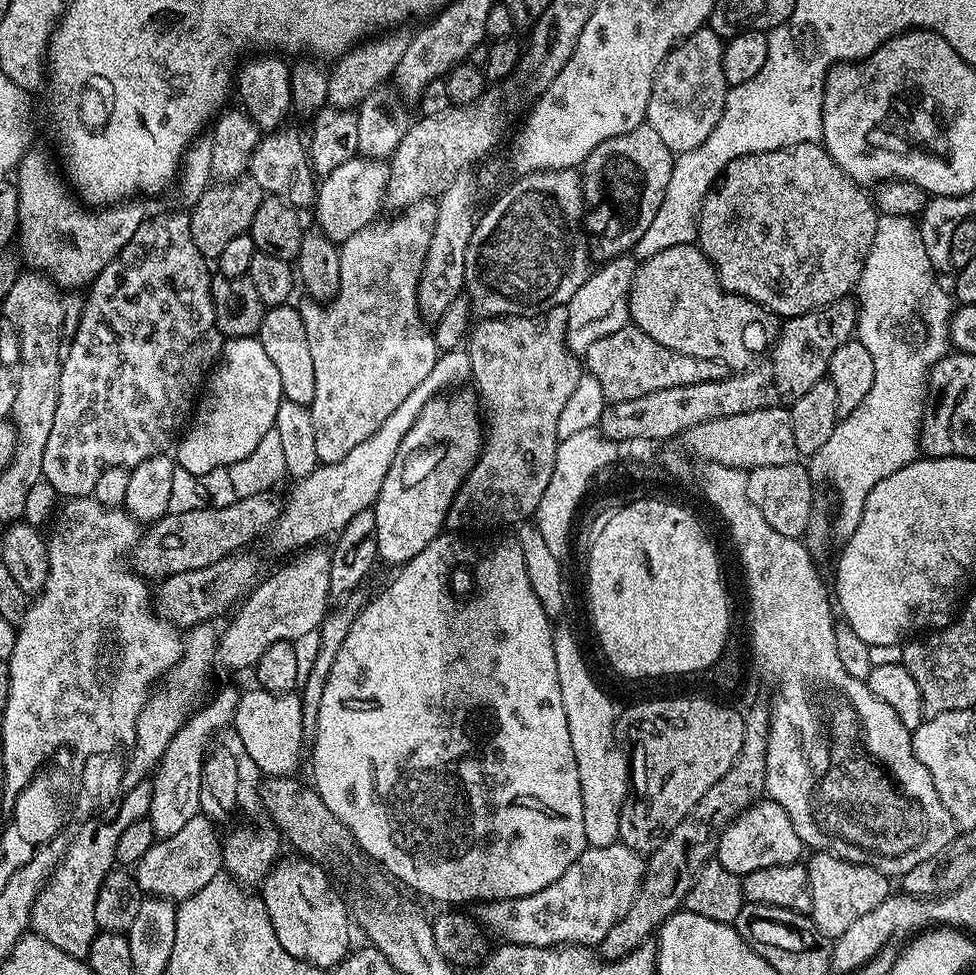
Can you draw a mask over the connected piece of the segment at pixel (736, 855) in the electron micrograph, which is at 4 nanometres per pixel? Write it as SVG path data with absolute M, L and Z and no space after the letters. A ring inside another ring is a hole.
M761 798L726 826L716 847L715 859L726 866L726 870L743 878L754 870L766 870L766 866L797 863L805 852L804 843L798 838L798 830L794 830L794 822L786 818L786 810L782 810L782 806L778 806L773 800Z

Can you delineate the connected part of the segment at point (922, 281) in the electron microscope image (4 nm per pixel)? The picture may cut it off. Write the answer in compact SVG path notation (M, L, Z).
M881 215L876 221L870 254L866 254L866 262L862 266L855 331L862 346L870 350L870 358L874 358L874 386L870 386L870 394L866 394L858 410L837 419L834 434L830 434L826 446L822 446L822 450L818 450L814 457L817 468L815 471L824 472L825 478L832 483L832 488L836 491L837 502L840 503L836 508L836 521L832 524L832 532L840 536L839 538L854 534L870 490L878 482L882 482L882 478L902 470L917 459L920 423L924 420L928 371L950 352L948 322L952 319L954 300L949 293L949 297L944 293L943 286L936 280L939 280L938 274L930 266L926 246L922 246L919 223L911 216Z

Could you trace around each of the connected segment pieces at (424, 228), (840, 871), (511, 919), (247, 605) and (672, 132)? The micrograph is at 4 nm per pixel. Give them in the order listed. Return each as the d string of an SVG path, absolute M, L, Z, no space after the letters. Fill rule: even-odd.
M419 200L397 212L400 213L393 220L381 219L368 224L339 245L340 281L331 300L299 305L309 344L306 360L312 364L310 407L320 464L338 462L346 458L358 442L366 442L398 408L398 402L434 370L438 349L429 325L420 315L416 291L436 225L436 200Z
M816 852L807 857L806 867L810 878L808 889L812 895L810 915L818 930L822 930L822 934L829 938L846 934L846 929L857 918L874 910L874 906L878 906L878 902L882 902L890 894L889 877L883 876L869 864L851 864L849 860L832 856L829 852Z
M617 842L601 848L588 846L562 874L562 878L550 882L550 886L522 898L489 900L481 903L478 920L485 929L493 928L498 935L504 936L500 938L513 944L529 944L539 948L555 948L566 944L599 946L602 938L606 938L606 934L610 932L610 926L618 923L623 918L624 912L630 910L636 892L640 889L645 867L641 853L627 848L625 844Z
M320 546L309 547L305 552L308 552L305 556L282 565L273 576L265 575L235 609L236 617L221 634L216 648L217 658L226 667L251 669L258 658L262 658L266 646L274 646L274 642L282 640L293 641L320 627L330 609L332 553L323 552Z
M711 26L686 36L669 52L652 79L646 122L674 154L689 152L707 144L710 130L718 124L730 85L722 74L725 41Z

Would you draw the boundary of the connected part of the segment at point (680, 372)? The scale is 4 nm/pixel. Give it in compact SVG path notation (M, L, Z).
M631 322L621 330L616 330L604 338L598 338L591 346L588 346L584 353L584 364L589 375L597 378L605 401L613 404L640 398L667 387L721 381L732 372L720 360L677 355L668 347L662 346L660 342L654 341L650 334L646 334L644 330Z

